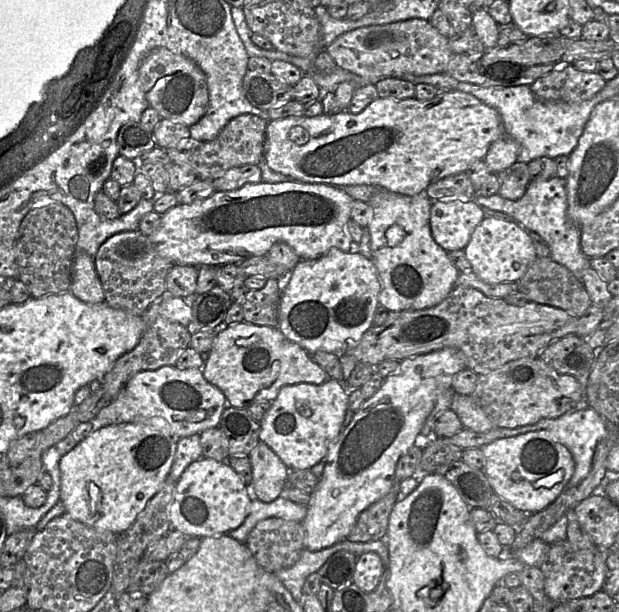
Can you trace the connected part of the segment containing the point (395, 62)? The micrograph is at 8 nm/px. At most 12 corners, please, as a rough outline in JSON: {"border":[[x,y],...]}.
{"border":[[412,18],[348,31],[326,48],[368,82],[444,73],[449,39]]}

